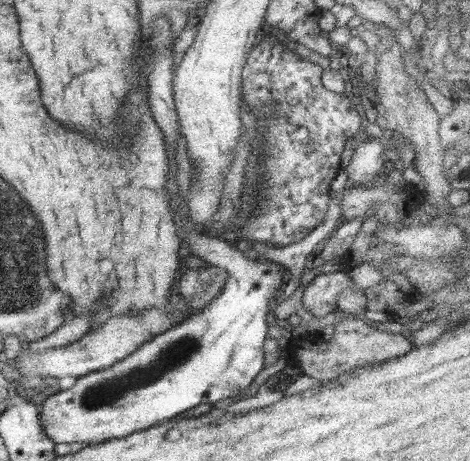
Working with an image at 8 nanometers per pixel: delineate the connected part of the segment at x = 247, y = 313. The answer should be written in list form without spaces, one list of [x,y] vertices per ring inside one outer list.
[[[158,16],[152,24],[153,36],[151,46],[153,51],[153,66],[147,79],[148,105],[154,123],[160,128],[166,144],[166,152],[170,159],[170,173],[168,183],[165,184],[170,195],[173,219],[176,224],[176,233],[188,243],[189,253],[200,257],[204,262],[218,268],[223,268],[228,274],[228,285],[222,288],[221,294],[205,307],[201,312],[186,317],[180,325],[154,336],[144,342],[136,351],[128,357],[112,364],[104,370],[92,372],[85,376],[79,376],[76,383],[67,390],[48,396],[42,402],[39,412],[40,424],[43,432],[55,444],[90,443],[91,445],[110,439],[120,439],[132,435],[138,431],[157,426],[168,420],[176,419],[180,413],[185,413],[197,405],[216,403],[220,399],[232,397],[240,392],[240,389],[249,387],[258,371],[265,367],[265,341],[266,334],[272,325],[272,309],[279,300],[280,291],[284,286],[285,274],[289,272],[282,264],[270,262],[264,258],[248,259],[236,248],[235,242],[226,241],[219,237],[213,237],[199,227],[189,229],[185,219],[180,215],[180,199],[178,199],[178,183],[176,183],[176,140],[178,140],[179,123],[173,96],[173,79],[175,74],[173,33],[166,16]]]

